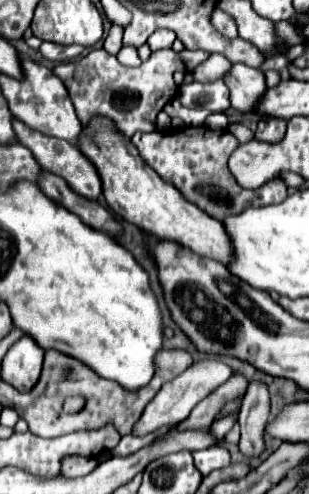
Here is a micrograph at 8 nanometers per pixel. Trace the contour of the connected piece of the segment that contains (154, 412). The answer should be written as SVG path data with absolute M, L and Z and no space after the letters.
M200 360L194 362L190 368L186 368L182 374L178 374L178 378L162 384L160 392L154 396L154 400L144 408L140 420L134 424L132 436L146 436L156 432L158 428L164 426L174 426L180 424L182 420L186 420L192 412L192 408L202 402L208 394L212 394L218 386L222 386L228 378L232 376L232 368L220 360Z

